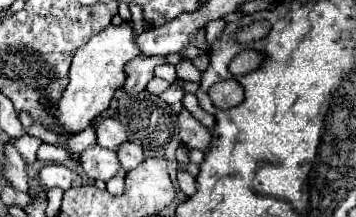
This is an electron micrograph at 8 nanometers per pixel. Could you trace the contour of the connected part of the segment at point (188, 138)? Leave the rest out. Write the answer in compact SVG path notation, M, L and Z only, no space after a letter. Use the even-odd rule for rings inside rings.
M186 109L180 111L178 125L180 125L180 139L186 147L202 149L202 151L210 147L210 131L204 125L200 125Z

